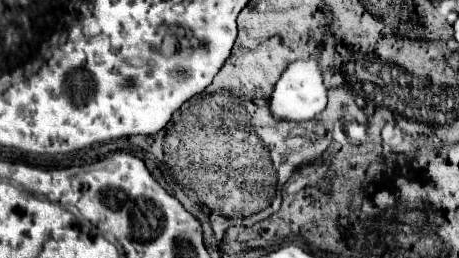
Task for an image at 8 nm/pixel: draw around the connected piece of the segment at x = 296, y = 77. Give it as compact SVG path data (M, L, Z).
M317 45L315 53L311 53L309 59L289 63L281 77L277 79L269 97L269 111L275 121L307 121L327 107L327 87L323 85L323 75L319 67L321 49L323 47Z

